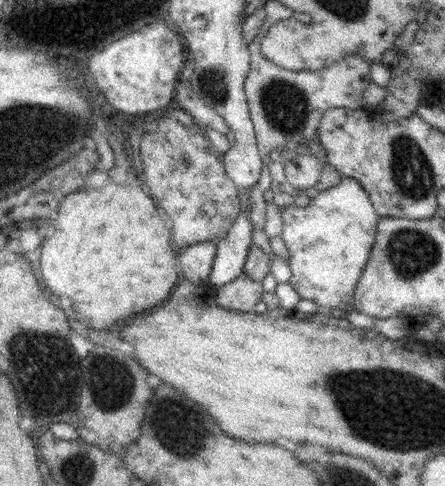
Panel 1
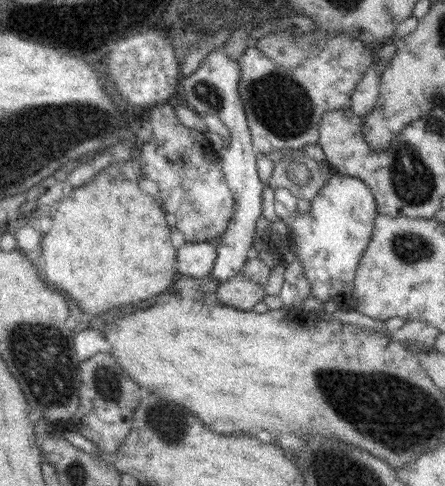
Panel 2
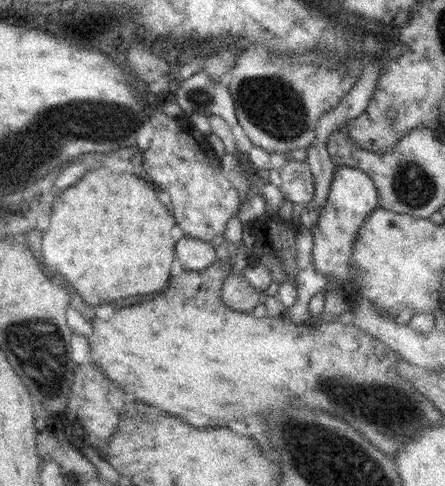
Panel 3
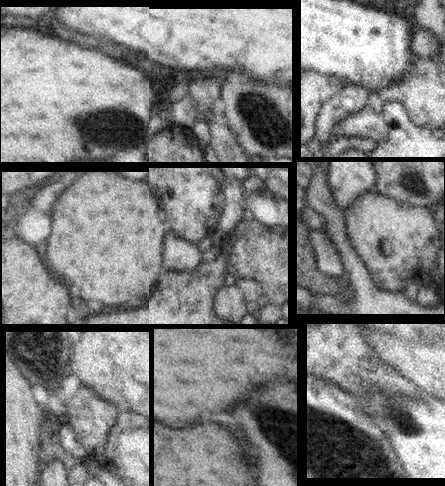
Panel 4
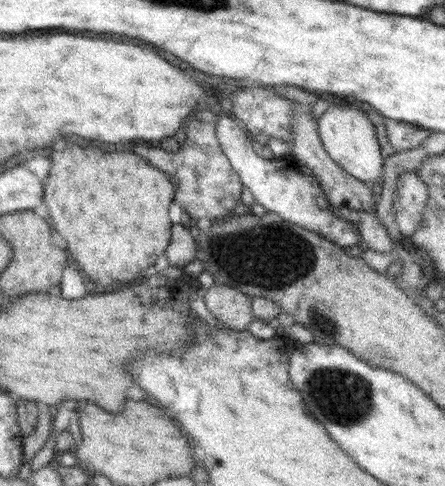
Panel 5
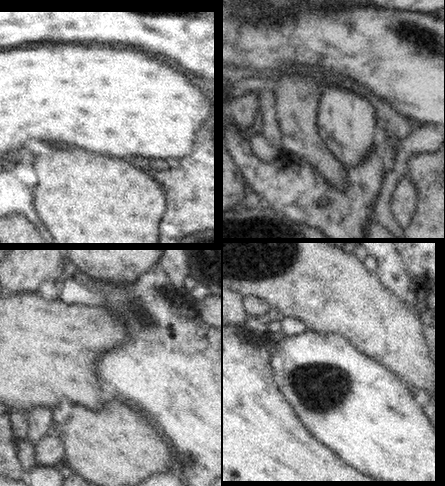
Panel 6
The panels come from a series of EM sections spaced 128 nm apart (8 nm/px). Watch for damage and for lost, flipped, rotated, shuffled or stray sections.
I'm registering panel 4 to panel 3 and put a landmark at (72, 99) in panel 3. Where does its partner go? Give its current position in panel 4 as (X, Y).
(72, 106)

